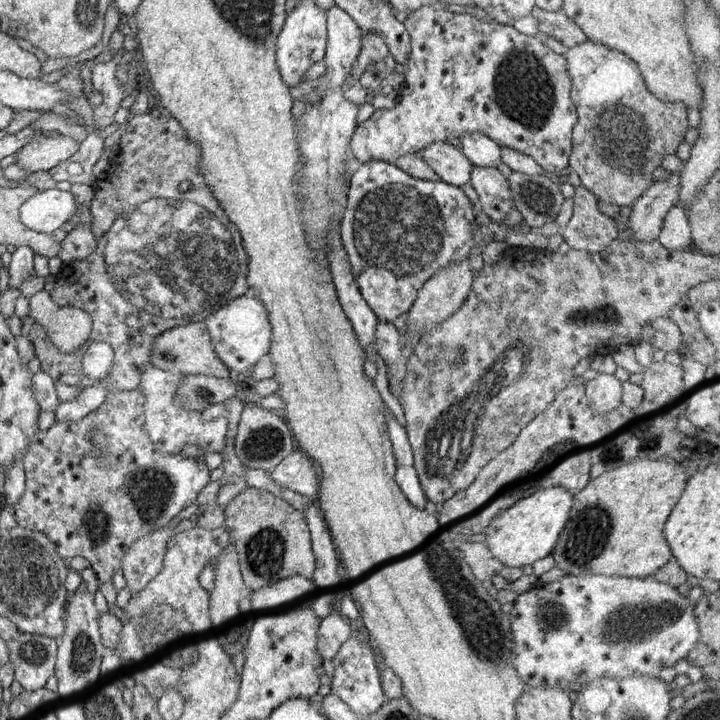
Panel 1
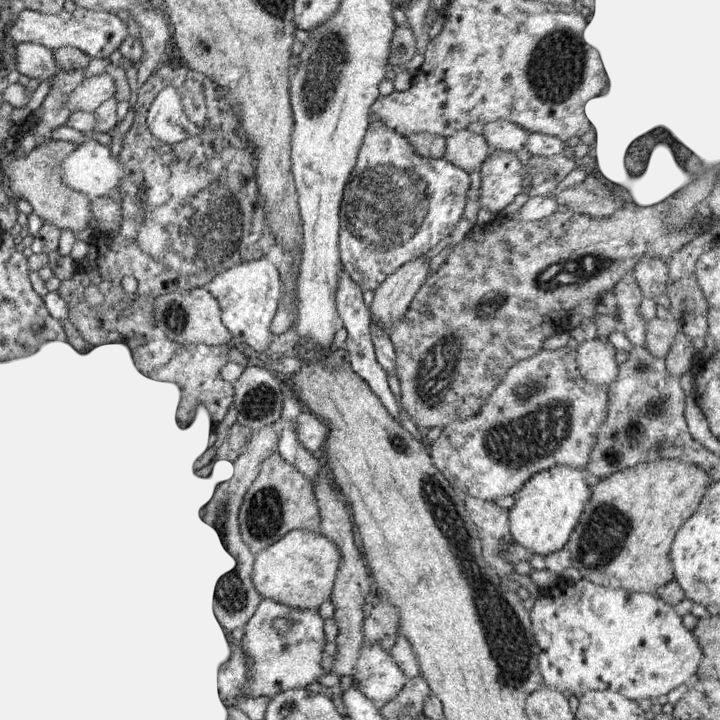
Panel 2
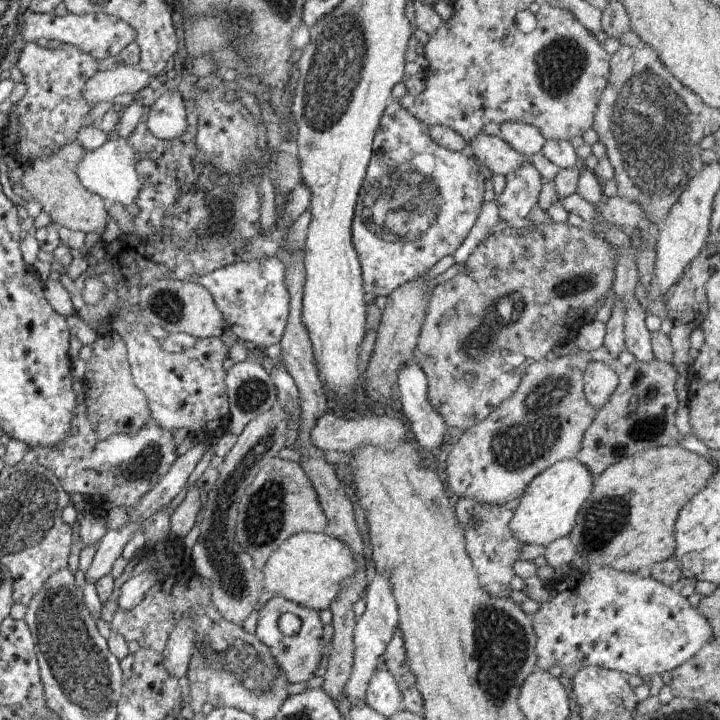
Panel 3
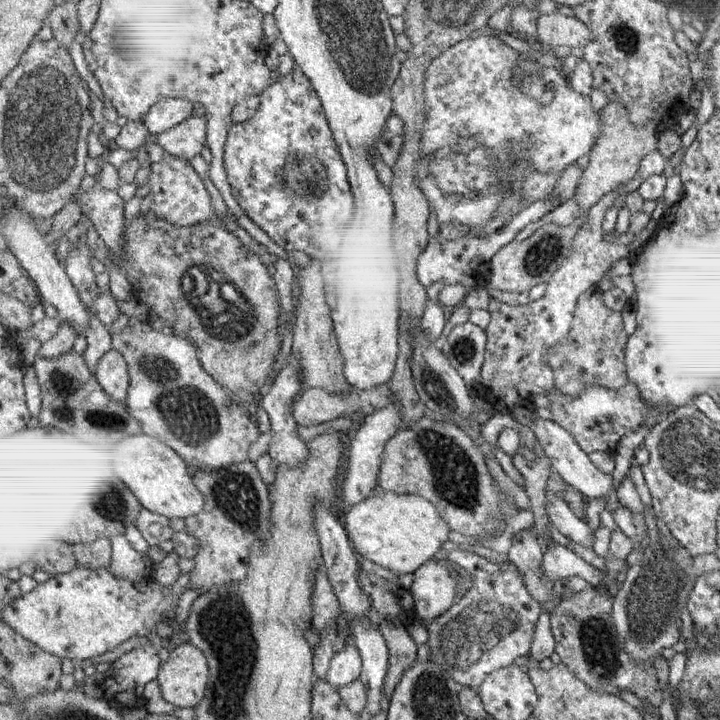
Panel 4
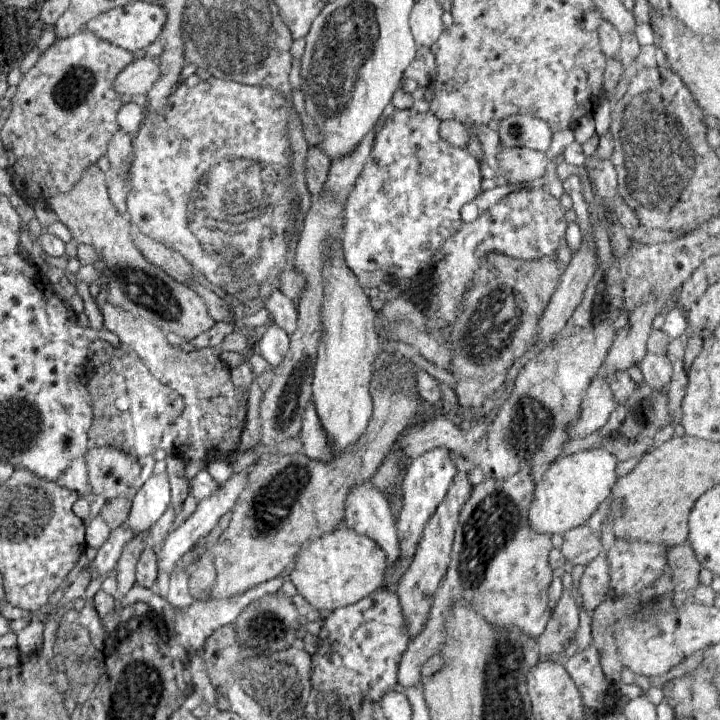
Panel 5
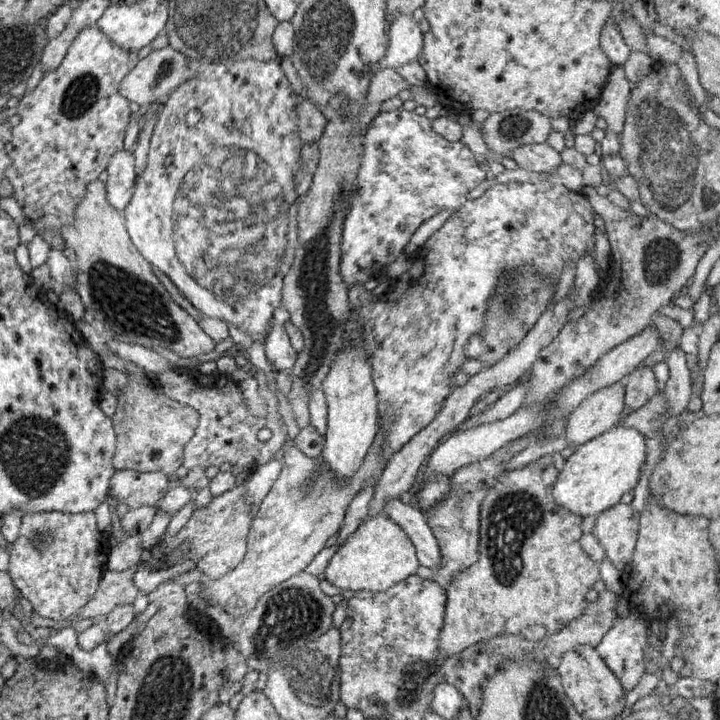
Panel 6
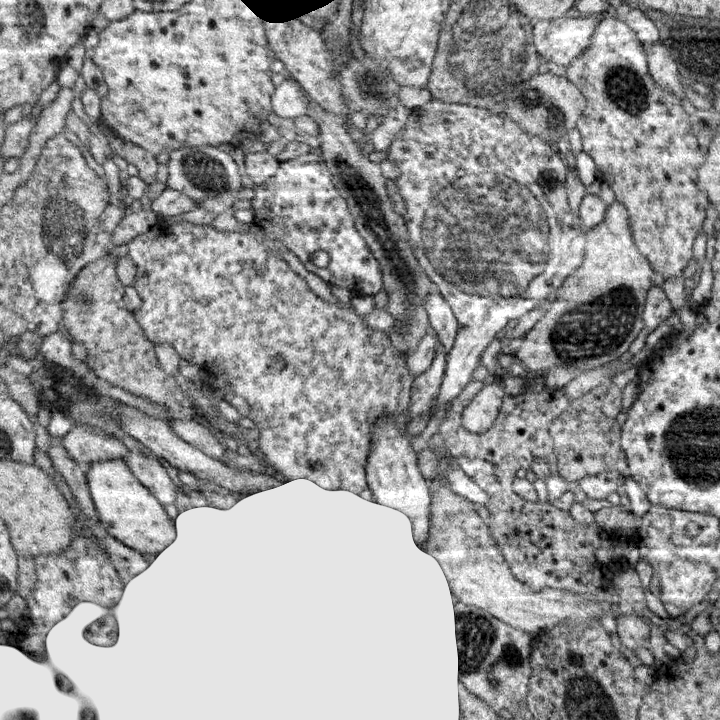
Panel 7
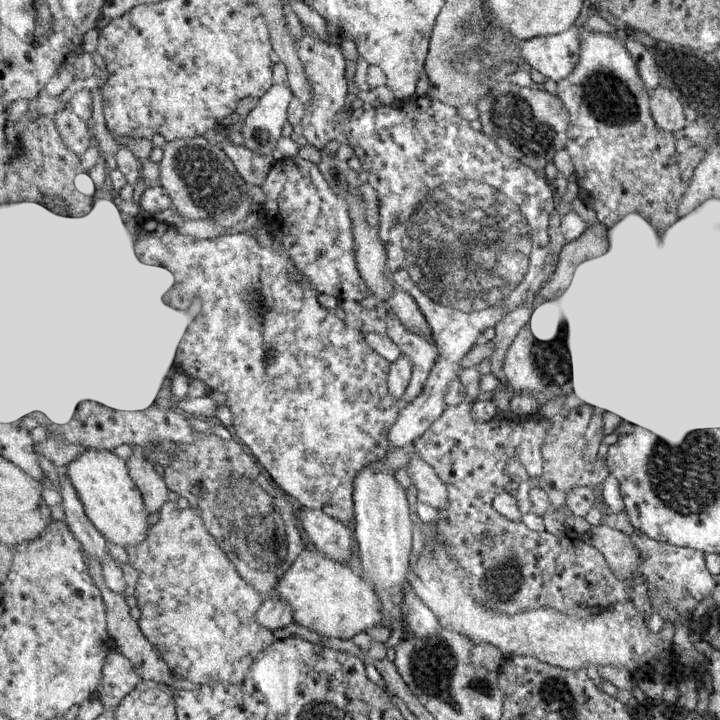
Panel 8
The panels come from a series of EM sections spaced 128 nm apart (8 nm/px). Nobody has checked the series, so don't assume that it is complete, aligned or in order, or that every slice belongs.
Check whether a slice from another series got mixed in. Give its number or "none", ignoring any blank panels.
none

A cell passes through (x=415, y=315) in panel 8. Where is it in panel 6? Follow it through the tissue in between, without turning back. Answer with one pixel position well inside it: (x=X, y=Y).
(x=279, y=355)

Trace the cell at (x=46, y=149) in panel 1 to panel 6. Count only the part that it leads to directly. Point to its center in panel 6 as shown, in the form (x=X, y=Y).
(x=153, y=79)

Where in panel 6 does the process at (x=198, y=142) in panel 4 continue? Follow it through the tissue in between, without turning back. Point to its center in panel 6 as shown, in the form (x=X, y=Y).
(x=540, y=157)

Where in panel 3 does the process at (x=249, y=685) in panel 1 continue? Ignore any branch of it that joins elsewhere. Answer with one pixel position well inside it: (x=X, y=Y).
(x=297, y=656)

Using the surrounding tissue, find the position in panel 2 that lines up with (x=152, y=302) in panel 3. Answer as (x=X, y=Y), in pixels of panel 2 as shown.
(x=155, y=309)

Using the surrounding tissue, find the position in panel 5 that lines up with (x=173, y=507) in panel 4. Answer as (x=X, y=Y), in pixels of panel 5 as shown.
(x=548, y=528)

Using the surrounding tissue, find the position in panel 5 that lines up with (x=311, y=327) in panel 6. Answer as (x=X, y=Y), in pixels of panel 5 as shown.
(x=312, y=314)

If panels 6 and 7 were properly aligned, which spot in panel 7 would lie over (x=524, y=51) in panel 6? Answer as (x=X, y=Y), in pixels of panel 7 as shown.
(x=179, y=92)

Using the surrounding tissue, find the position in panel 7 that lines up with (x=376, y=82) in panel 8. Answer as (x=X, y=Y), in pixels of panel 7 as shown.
(x=382, y=90)

